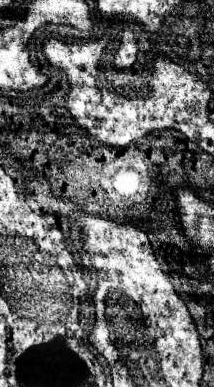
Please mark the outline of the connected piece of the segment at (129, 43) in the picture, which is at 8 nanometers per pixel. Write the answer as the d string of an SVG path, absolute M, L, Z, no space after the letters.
M127 27L122 32L122 42L119 55L115 55L113 60L113 65L118 69L133 66L133 62L137 60L137 37Z

